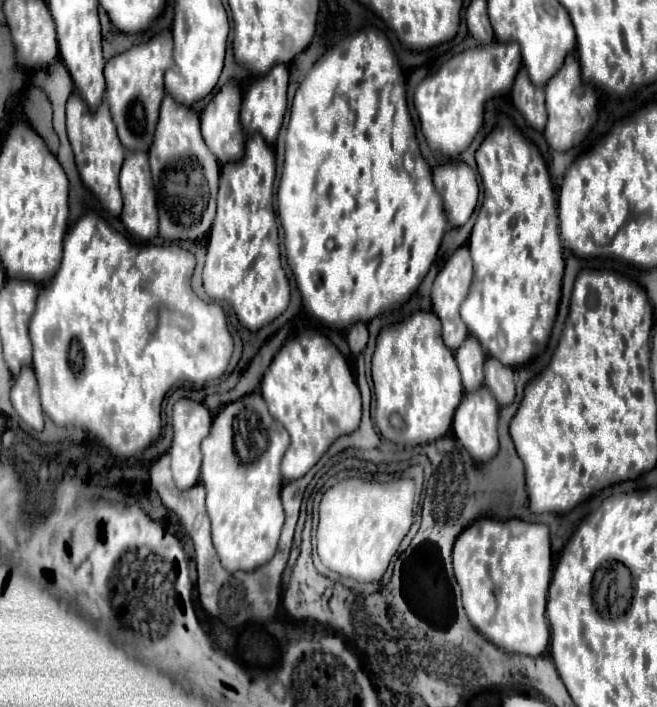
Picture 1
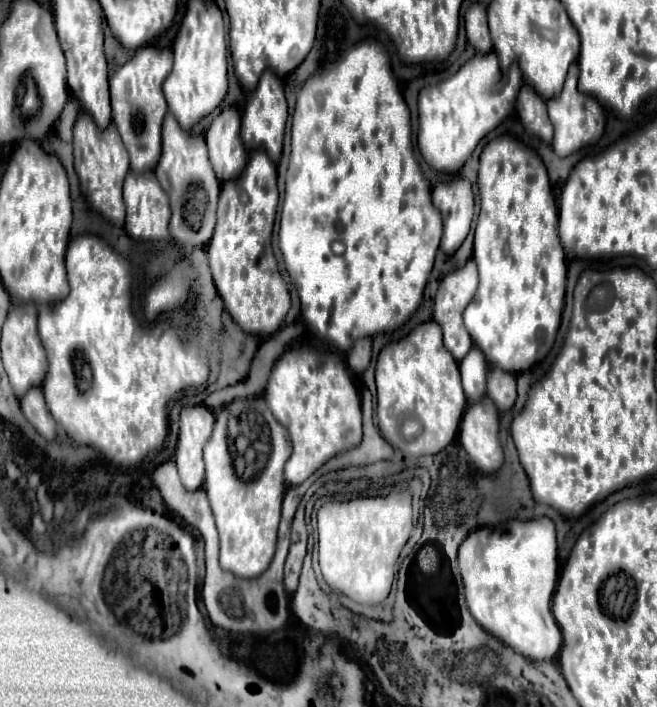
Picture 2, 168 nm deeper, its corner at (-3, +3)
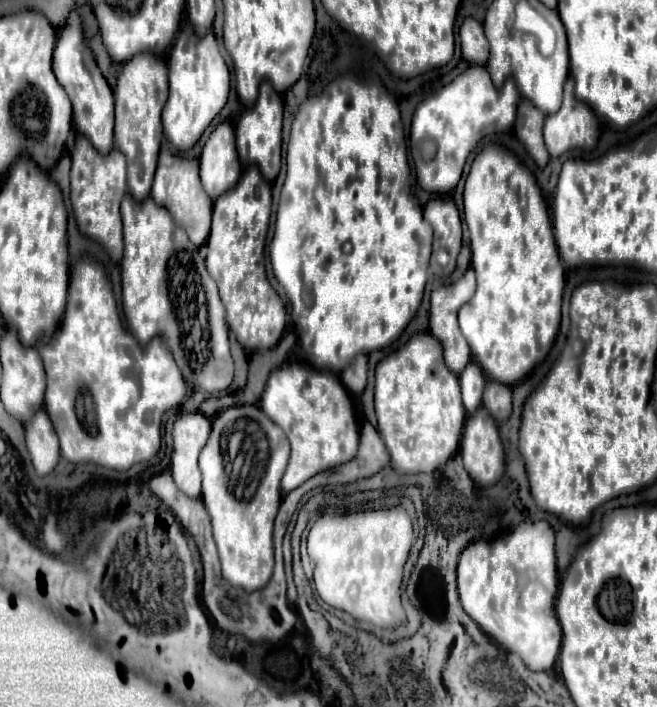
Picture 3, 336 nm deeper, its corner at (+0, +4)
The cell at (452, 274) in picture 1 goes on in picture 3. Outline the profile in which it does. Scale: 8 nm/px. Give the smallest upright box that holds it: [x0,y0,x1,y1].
[430,268,476,374]

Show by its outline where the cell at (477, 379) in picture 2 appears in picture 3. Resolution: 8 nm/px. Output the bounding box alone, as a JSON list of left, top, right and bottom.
[460,360,486,414]

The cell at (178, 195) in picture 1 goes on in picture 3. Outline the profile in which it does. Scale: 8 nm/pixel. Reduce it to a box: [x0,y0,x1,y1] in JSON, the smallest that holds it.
[150,140,212,246]

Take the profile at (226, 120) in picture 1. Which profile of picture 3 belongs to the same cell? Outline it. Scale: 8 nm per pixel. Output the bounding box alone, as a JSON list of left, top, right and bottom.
[200,122,242,200]

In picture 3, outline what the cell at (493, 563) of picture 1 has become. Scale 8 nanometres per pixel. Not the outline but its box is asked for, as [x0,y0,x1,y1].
[457,520,562,670]

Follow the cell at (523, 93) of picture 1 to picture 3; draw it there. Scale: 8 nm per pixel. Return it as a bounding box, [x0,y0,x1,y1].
[516,98,550,168]

